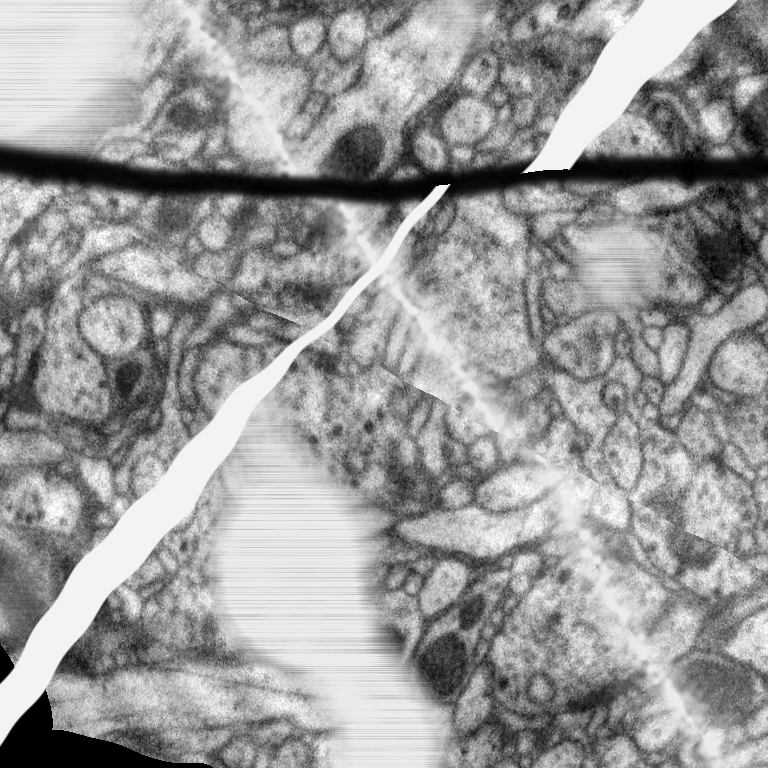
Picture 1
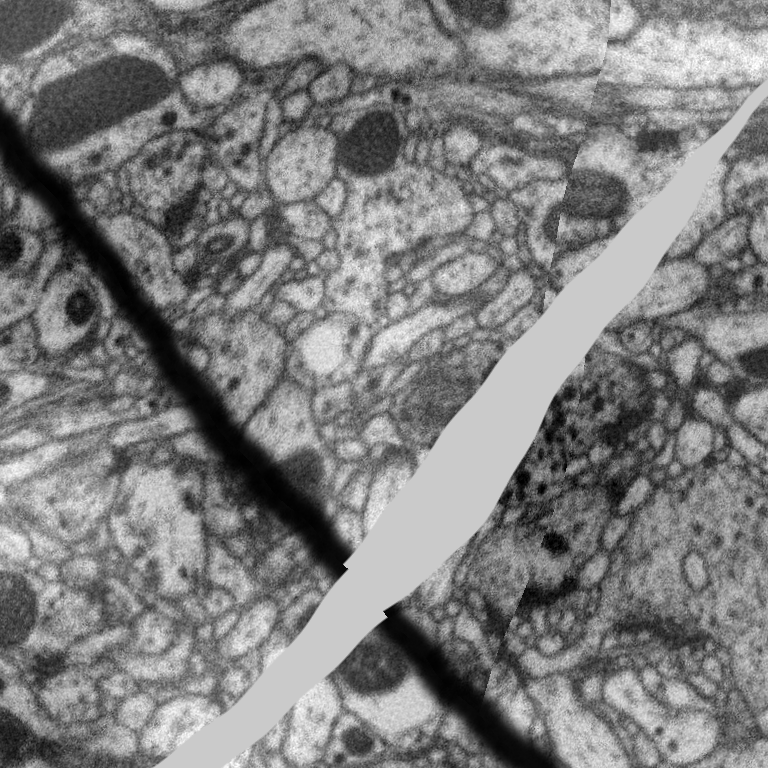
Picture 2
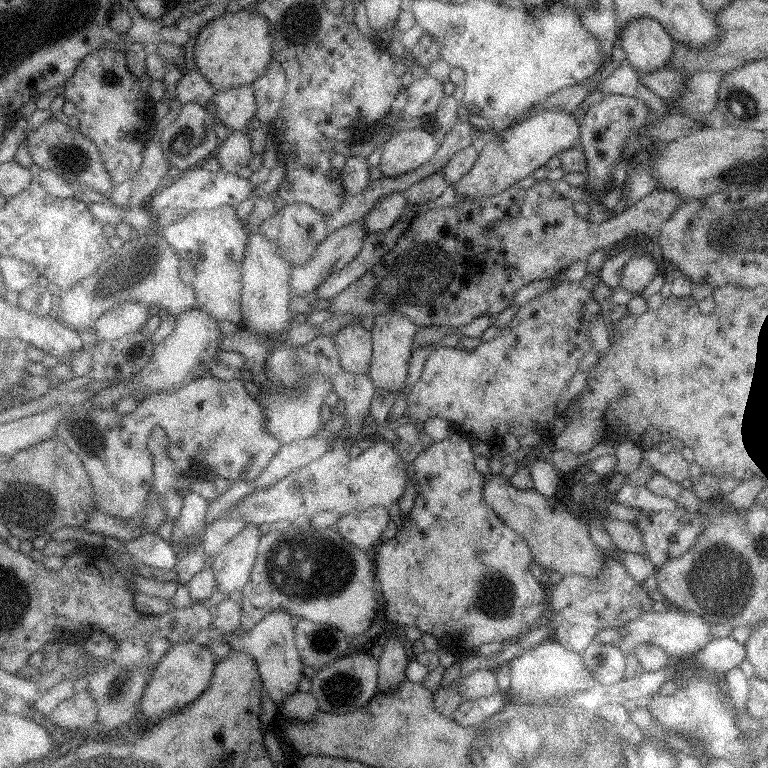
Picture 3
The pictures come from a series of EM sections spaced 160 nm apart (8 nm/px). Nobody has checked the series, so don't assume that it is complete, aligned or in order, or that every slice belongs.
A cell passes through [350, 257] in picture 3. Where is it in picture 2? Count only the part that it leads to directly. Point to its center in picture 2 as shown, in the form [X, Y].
[393, 343]

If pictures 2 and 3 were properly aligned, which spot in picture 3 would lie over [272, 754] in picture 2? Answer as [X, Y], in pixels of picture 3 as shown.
[239, 662]

